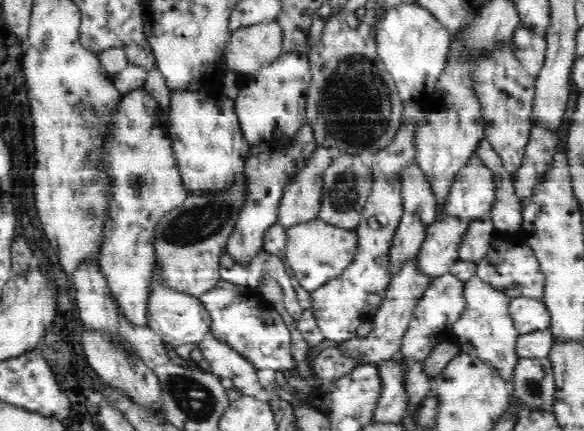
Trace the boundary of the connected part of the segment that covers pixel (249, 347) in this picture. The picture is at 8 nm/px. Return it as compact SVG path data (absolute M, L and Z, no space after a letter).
M221 279L216 283L216 287L212 287L198 298L209 313L211 334L218 341L241 353L258 370L272 369L277 372L302 369L292 357L291 333L286 322L271 303L262 298L257 288Z

